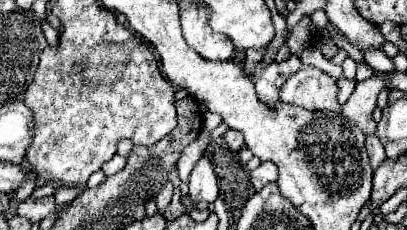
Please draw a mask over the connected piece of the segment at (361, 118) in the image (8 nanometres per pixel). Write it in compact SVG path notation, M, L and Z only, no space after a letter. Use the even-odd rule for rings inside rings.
M382 74L372 76L364 82L356 84L354 94L350 96L350 100L342 106L342 114L350 120L356 122L356 126L364 132L364 136L372 136L376 122L372 120L372 110L376 108L376 98L378 92L388 86L386 78Z

